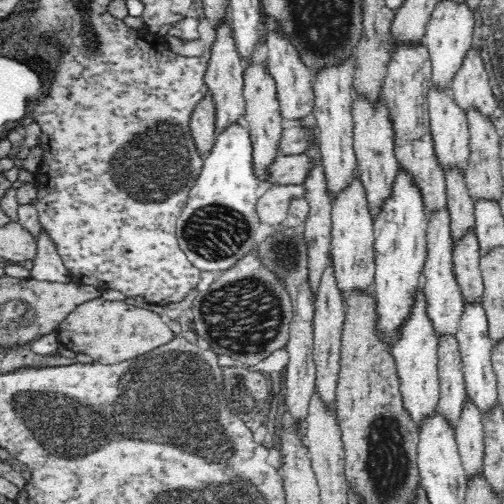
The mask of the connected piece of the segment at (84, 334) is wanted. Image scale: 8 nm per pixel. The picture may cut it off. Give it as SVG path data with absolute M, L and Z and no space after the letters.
M100 296L85 302L77 309L56 330L58 348L66 348L75 353L83 352L102 365L118 364L145 355L170 342L174 336L164 315L160 316L136 305L128 305L126 301L105 300Z

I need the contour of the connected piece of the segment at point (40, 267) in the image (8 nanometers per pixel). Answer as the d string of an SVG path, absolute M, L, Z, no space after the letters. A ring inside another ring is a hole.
M41 226L41 228L40 234L38 234L38 254L32 261L33 265L29 270L30 276L36 280L50 282L72 282L52 234L48 233L44 227Z

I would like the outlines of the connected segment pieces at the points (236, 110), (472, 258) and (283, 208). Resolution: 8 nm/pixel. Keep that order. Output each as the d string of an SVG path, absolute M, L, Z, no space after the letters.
M226 22L222 24L215 36L215 41L211 48L211 59L209 60L209 71L205 76L205 83L209 88L210 97L214 101L216 114L214 122L214 134L216 138L225 134L230 127L238 126L244 123L244 116L246 114L246 103L243 95L244 91L244 77L245 66L242 64L234 39L230 37L229 26Z
M475 233L469 234L453 252L453 273L465 307L481 304L484 285L479 267L481 257Z
M306 182L267 186L261 190L261 198L258 199L258 215L264 223L281 226L290 214L293 200L306 199L308 196Z

